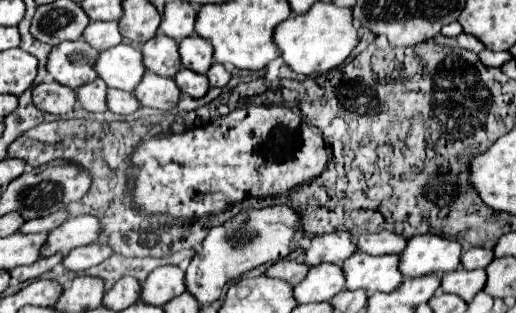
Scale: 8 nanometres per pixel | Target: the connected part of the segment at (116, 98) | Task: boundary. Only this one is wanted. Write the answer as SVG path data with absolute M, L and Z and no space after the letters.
M109 88L107 106L109 106L109 110L115 112L115 114L133 114L141 104L139 104L139 100L135 98L135 94Z

